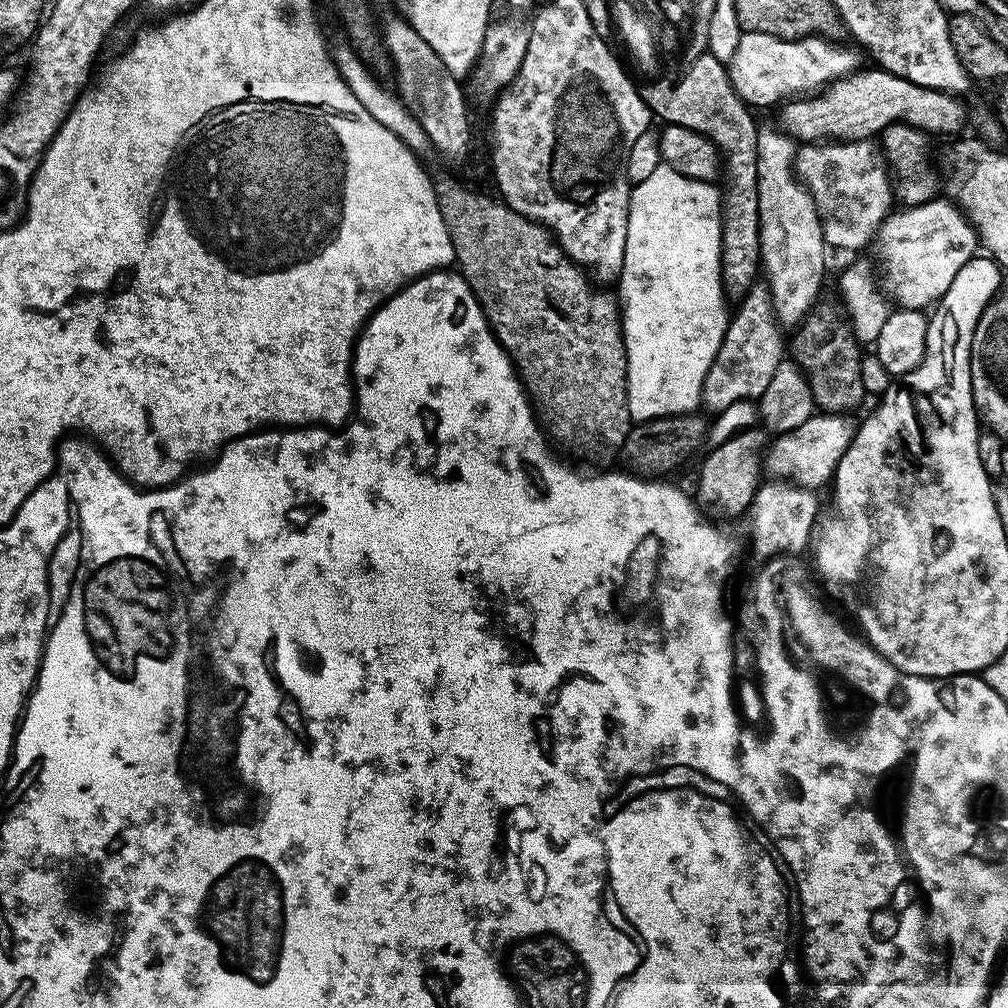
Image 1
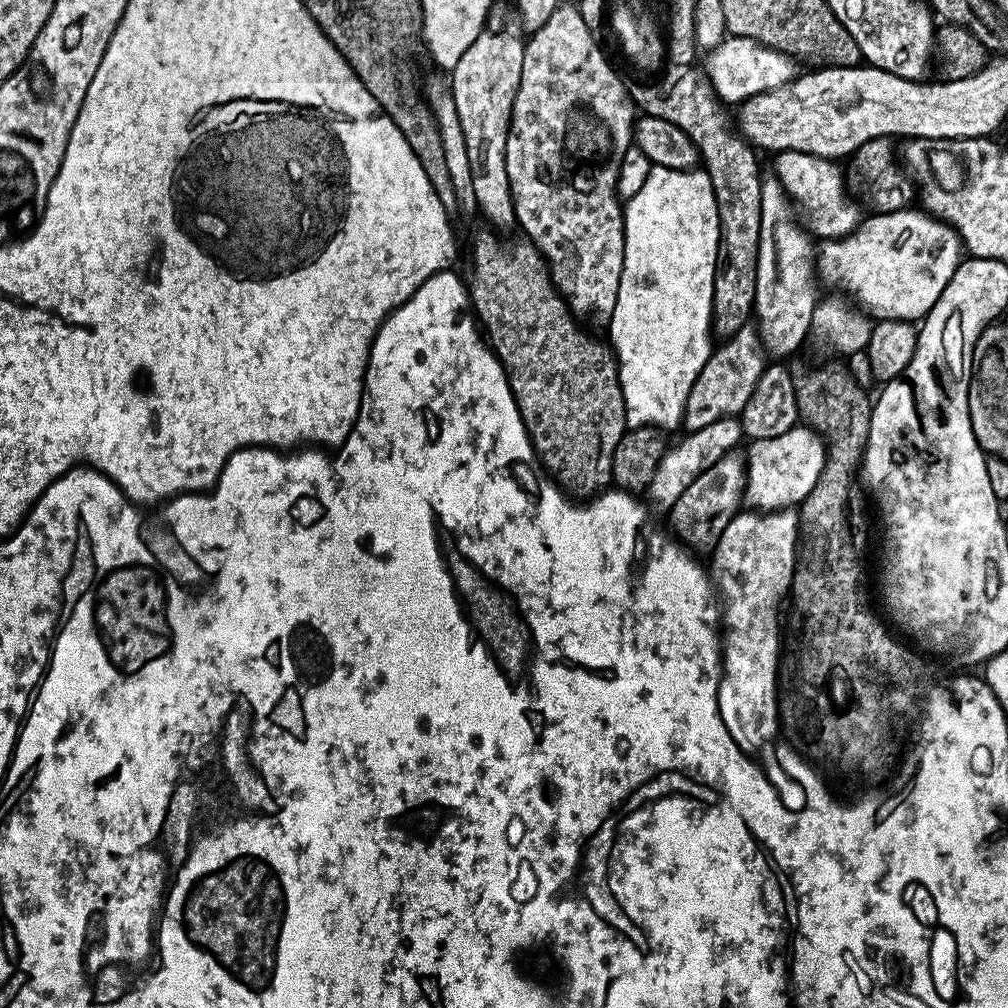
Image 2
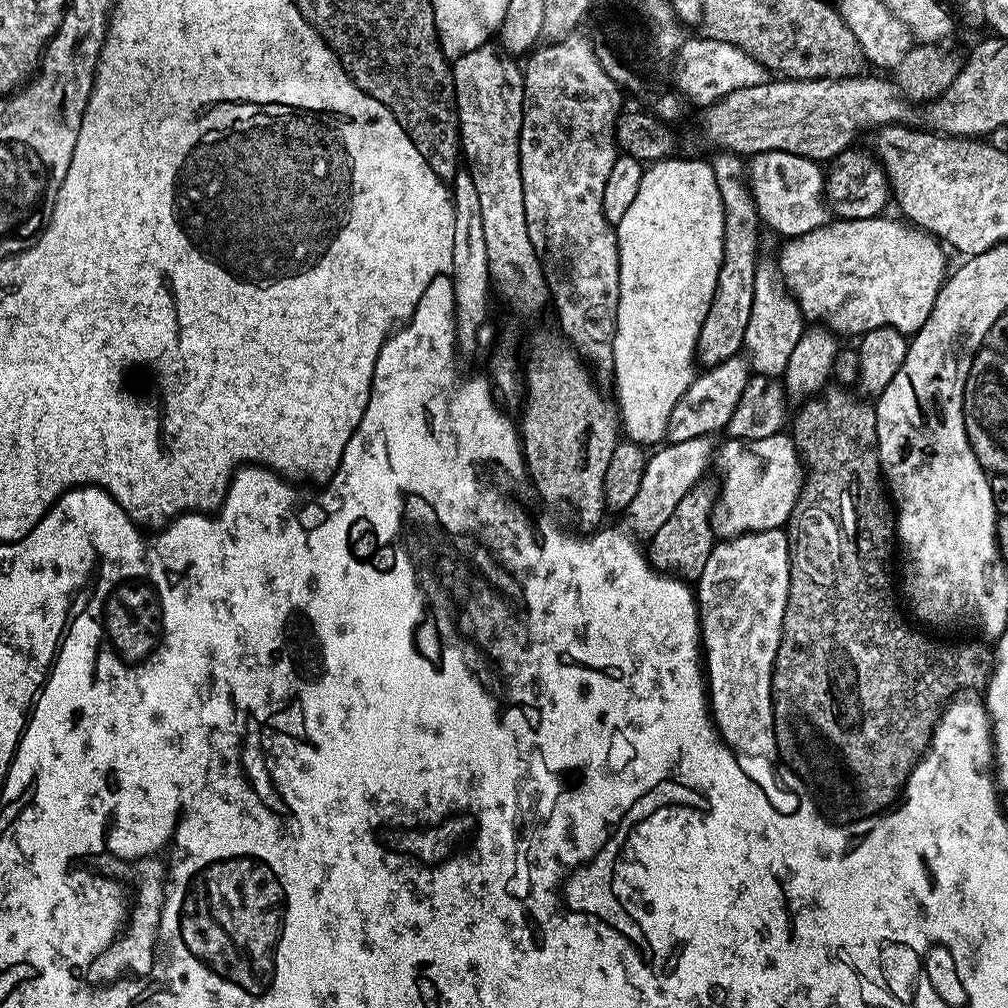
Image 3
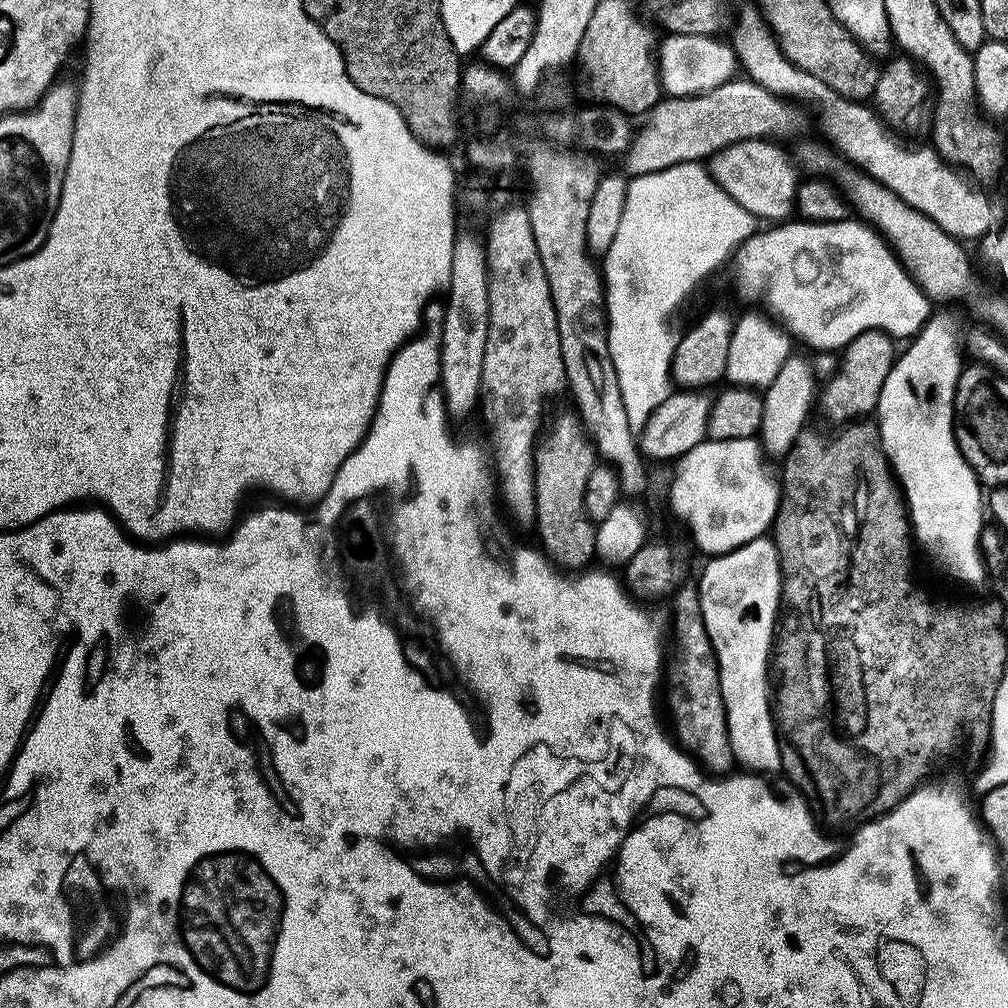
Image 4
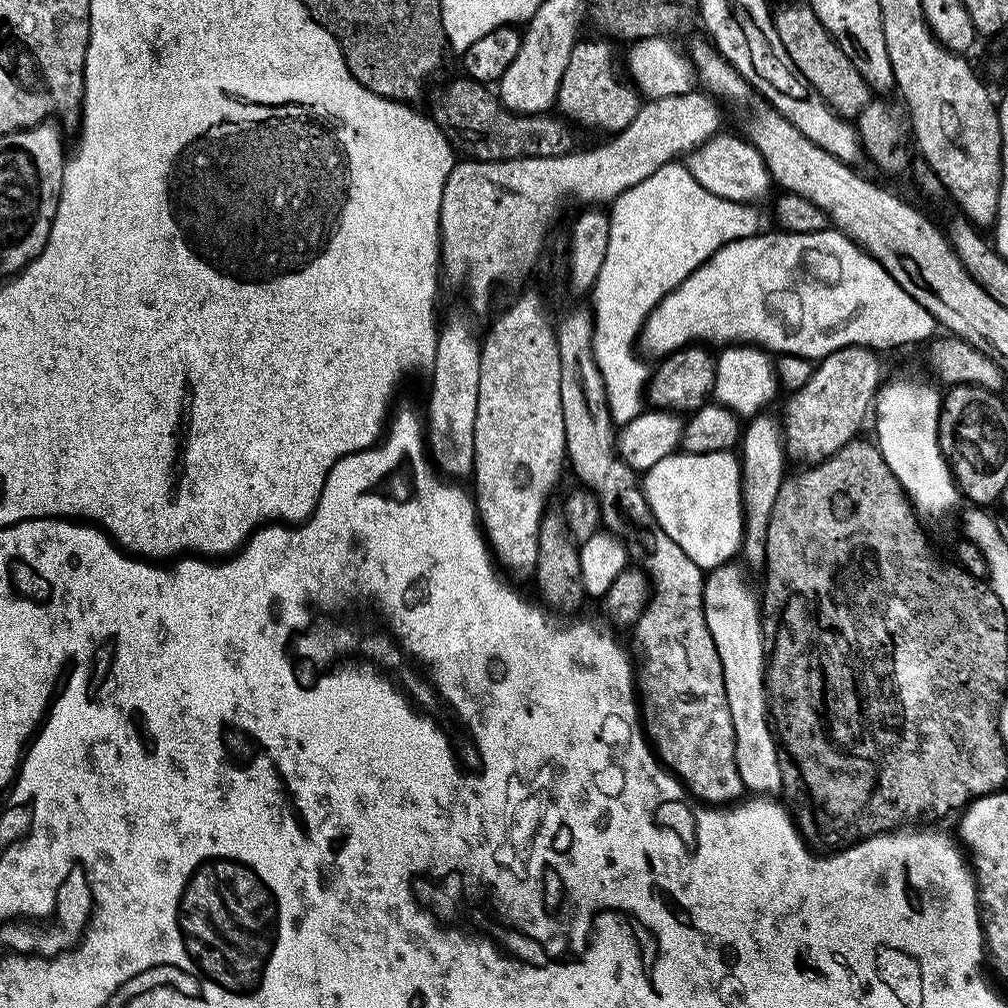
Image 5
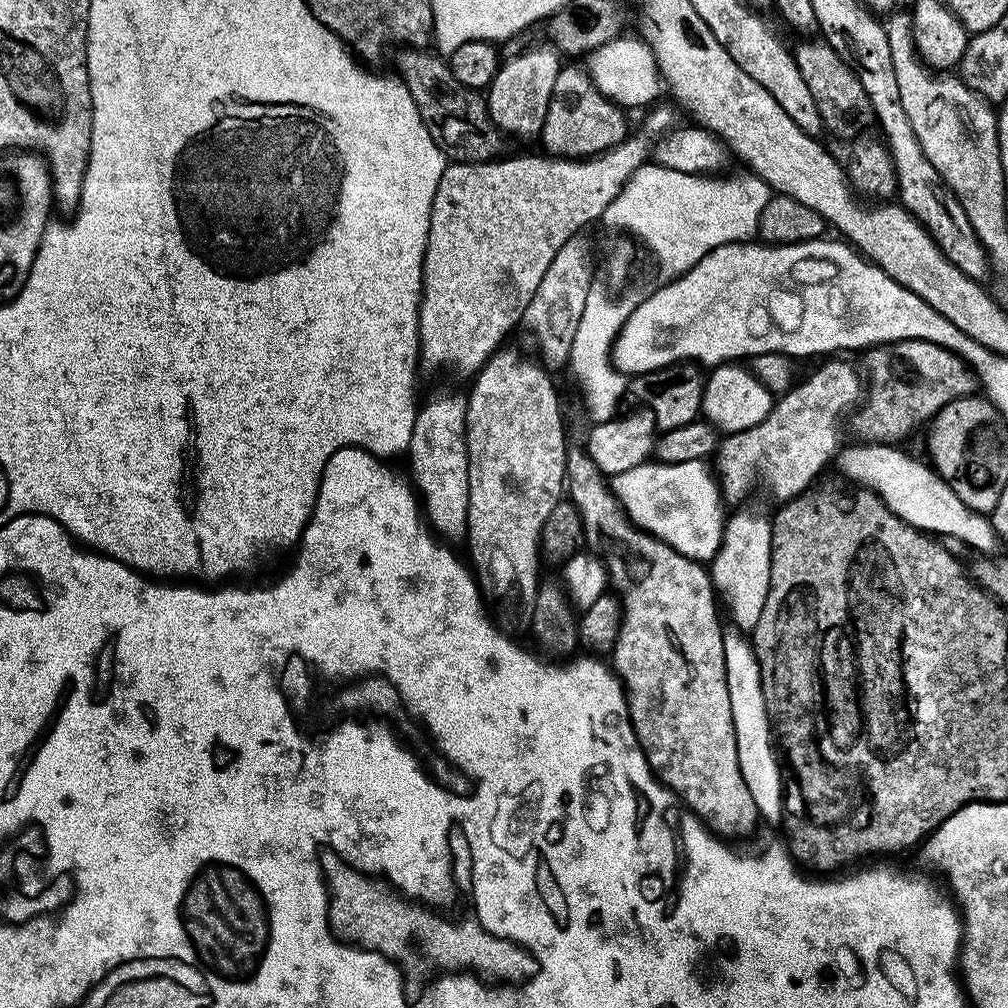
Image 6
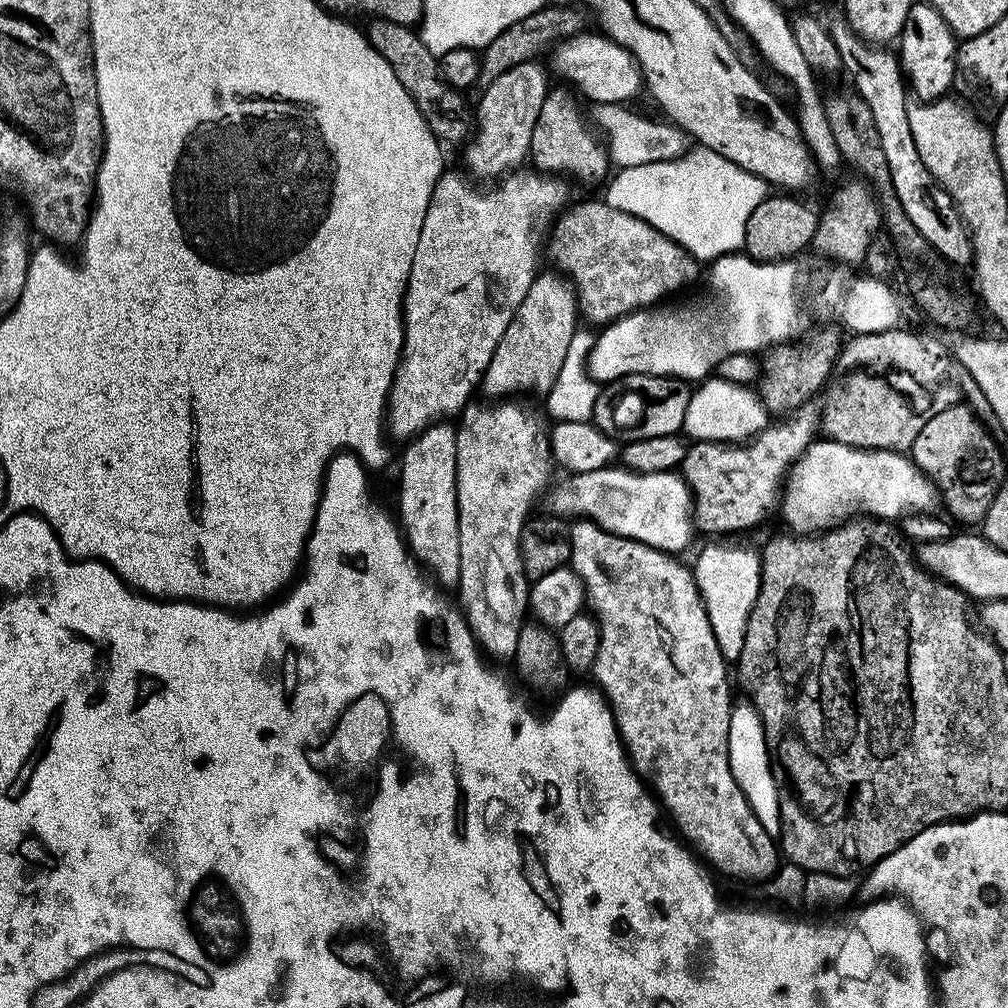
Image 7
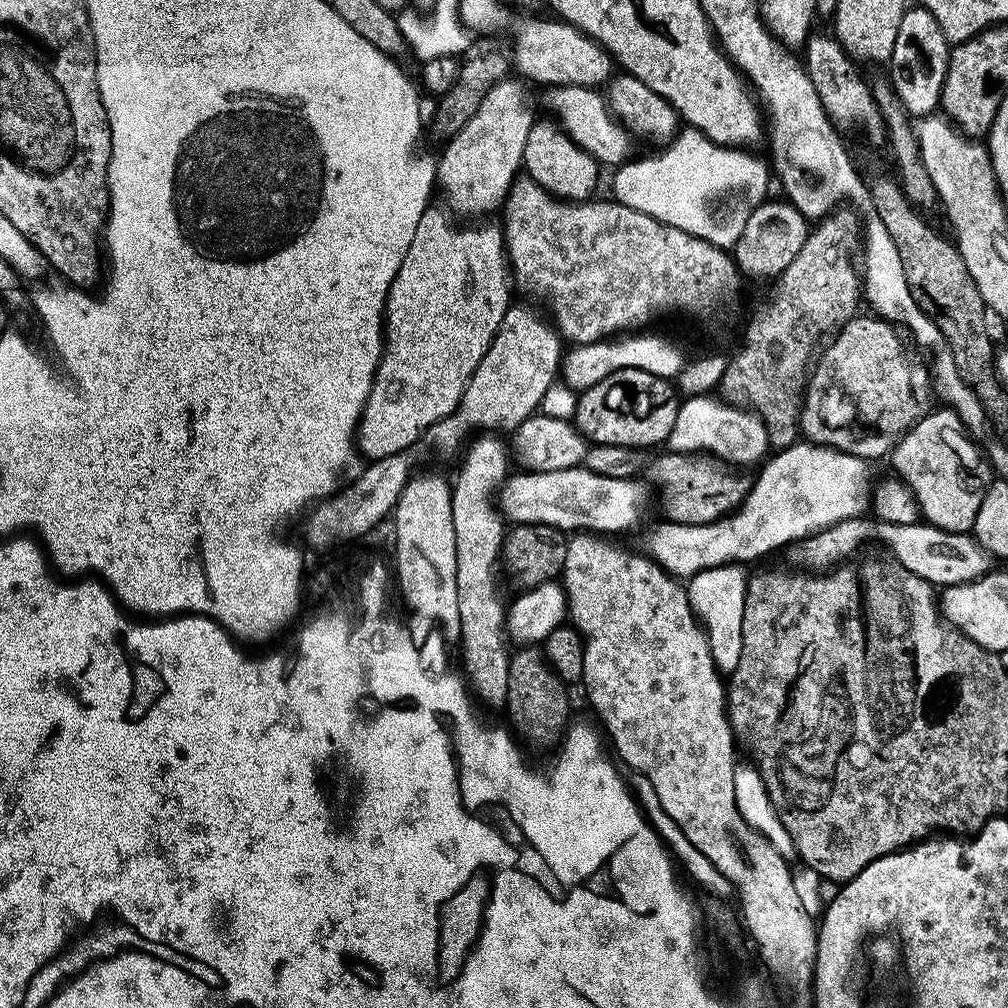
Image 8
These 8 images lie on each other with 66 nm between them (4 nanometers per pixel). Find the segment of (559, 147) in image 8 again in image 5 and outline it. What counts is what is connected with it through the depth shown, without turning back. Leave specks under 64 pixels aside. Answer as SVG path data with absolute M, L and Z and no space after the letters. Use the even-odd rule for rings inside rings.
M577 39L570 54L570 62L566 62L562 82L558 82L555 107L559 115L573 125L581 124L584 128L601 128L602 131L608 132L604 134L615 134L621 132L626 126L630 126L630 122L634 122L634 118L640 113L642 96L627 79L624 81L616 77L616 52L611 48L613 45L607 39L596 39L600 40Z

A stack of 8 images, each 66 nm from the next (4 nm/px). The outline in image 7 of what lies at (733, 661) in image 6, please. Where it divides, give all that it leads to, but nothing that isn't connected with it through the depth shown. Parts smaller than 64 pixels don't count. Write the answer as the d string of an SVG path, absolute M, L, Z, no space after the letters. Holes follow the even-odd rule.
M750 702L737 703L730 718L730 738L728 739L728 757L730 770L750 804L750 810L762 822L762 826L774 838L780 834L780 791L772 776L772 757L768 754L768 739L764 736L764 723L756 708Z

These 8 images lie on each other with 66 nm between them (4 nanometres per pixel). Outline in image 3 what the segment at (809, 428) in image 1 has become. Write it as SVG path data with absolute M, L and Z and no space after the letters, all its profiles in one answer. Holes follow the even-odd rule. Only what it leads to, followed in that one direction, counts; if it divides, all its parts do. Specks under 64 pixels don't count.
M781 434L757 440L728 438L725 441L724 445L719 445L714 457L715 467L720 467L718 495L711 510L715 535L731 538L744 532L784 528L806 475L791 435Z

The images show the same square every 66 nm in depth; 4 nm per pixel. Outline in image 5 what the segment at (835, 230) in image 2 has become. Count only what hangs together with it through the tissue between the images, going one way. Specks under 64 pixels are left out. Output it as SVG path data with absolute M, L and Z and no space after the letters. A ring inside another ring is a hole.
M727 130L711 136L702 146L687 153L686 167L688 173L710 194L718 198L733 200L736 204L752 204L764 200L768 191L774 188L772 176L768 173L762 154L743 135L731 136Z

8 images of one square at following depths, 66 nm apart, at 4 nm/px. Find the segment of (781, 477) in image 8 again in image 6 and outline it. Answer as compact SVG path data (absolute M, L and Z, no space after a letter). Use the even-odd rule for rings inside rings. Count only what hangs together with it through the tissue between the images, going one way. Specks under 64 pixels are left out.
M856 442L853 448L841 447L834 464L840 467L844 478L878 493L883 498L884 505L910 526L937 537L954 534L955 537L962 538L969 549L977 548L980 551L977 553L992 554L998 537L992 528L991 519L966 506L948 482L927 463L919 464L896 448L899 447L888 442Z

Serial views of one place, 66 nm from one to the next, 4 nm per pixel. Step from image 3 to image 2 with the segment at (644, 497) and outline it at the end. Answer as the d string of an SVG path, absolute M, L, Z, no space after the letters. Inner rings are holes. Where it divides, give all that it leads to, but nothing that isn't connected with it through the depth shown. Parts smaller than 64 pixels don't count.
M728 417L719 419L718 422L712 422L709 426L704 426L701 430L688 432L685 439L678 443L674 448L669 447L658 464L658 470L654 471L653 480L649 483L646 496L656 500L658 507L663 510L669 510L681 497L682 492L690 486L704 470L733 451L740 440L743 441L743 428L737 417Z

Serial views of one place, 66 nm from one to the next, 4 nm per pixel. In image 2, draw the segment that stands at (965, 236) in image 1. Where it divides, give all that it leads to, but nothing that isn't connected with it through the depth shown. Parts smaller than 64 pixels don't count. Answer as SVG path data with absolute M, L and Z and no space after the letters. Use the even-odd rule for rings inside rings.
M923 210L882 212L861 219L855 232L839 240L825 240L819 245L816 271L819 279L829 284L829 289L843 290L869 317L877 321L923 321L929 310L938 302L946 282L954 274L962 259L960 236L944 221L929 216Z

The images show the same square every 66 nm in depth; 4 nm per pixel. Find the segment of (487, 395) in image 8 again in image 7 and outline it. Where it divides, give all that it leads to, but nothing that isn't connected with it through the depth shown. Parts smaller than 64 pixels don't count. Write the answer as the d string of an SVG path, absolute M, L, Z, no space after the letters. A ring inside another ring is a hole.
M551 271L537 275L530 290L526 290L526 298L522 298L522 306L510 318L510 326L506 326L506 334L502 334L490 366L484 371L482 392L488 395L485 397L512 398L515 392L528 392L531 388L546 394L554 386L558 370L566 362L566 350L570 350L570 342L578 330L578 301L567 275Z

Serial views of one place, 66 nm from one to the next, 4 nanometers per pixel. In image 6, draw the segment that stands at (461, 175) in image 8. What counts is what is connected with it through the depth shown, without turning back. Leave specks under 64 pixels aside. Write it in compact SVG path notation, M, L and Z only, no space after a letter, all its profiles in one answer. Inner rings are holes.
M551 46L531 48L505 59L486 89L490 118L501 133L509 137L539 137L542 122L546 122L546 106L550 106L550 94L562 67L562 56L557 49Z

